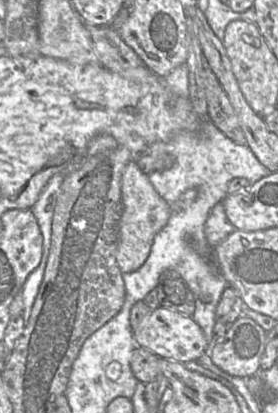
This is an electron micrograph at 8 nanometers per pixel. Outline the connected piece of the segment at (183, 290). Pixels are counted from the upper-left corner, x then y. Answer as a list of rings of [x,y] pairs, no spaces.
[[[172,269],[164,270],[156,289],[160,307],[192,317],[195,311],[194,295],[178,272]]]

